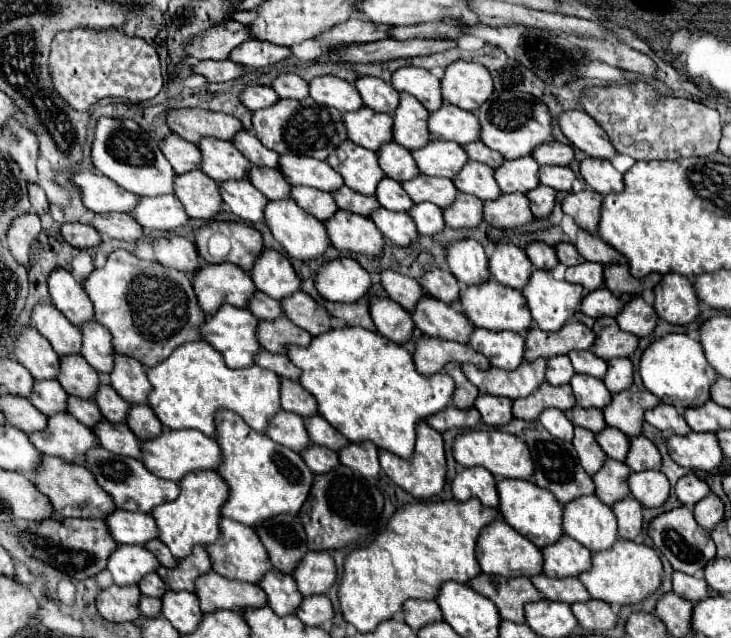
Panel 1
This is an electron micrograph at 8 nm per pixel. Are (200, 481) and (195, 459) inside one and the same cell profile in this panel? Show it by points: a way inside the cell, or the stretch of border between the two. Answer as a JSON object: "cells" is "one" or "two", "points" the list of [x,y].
{"cells":"two","points":[[179,483],[181,480],[184,480],[188,475],[192,475],[193,472],[219,472]]}

